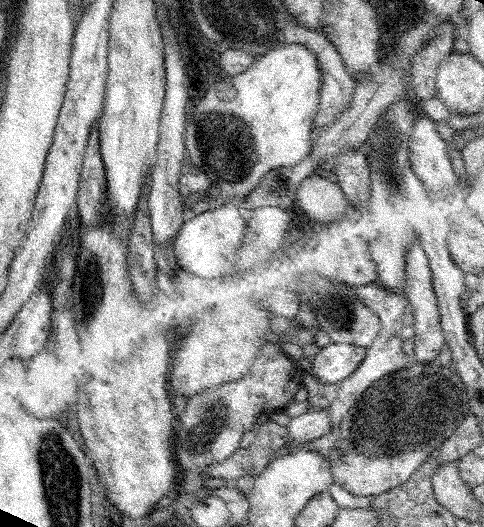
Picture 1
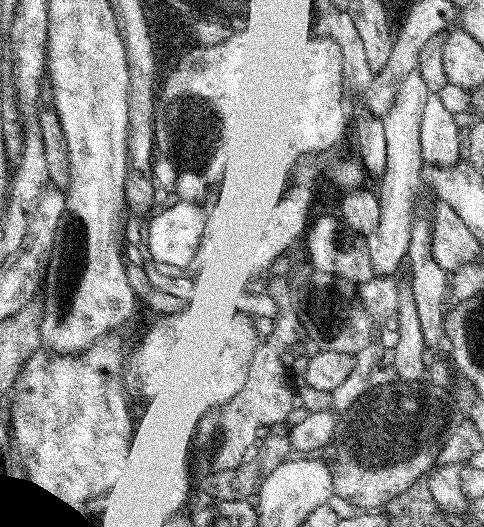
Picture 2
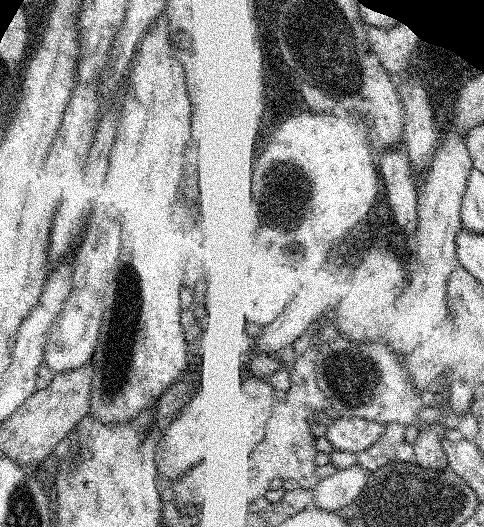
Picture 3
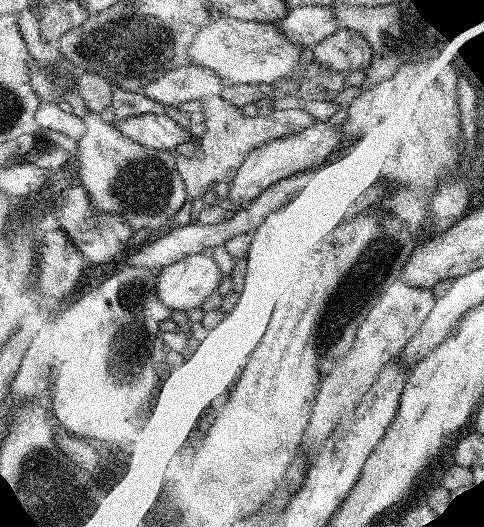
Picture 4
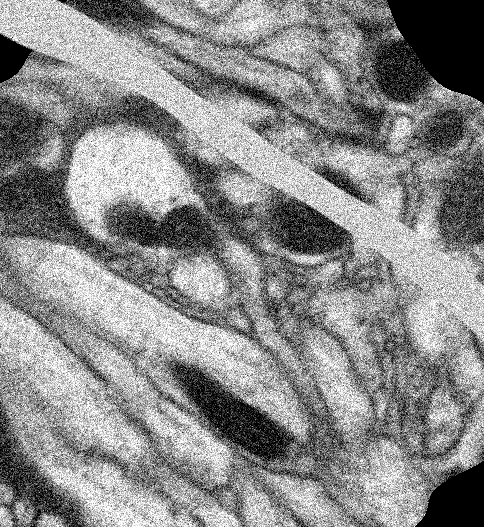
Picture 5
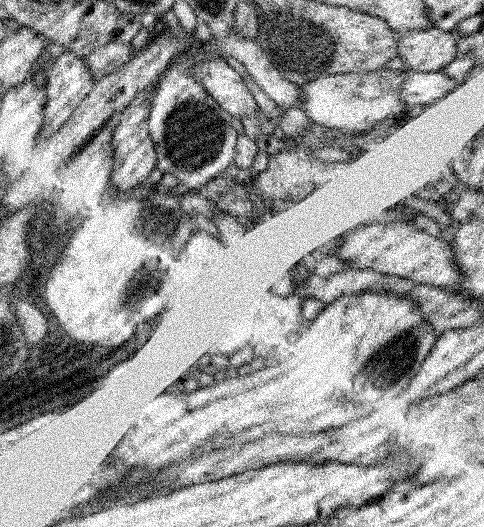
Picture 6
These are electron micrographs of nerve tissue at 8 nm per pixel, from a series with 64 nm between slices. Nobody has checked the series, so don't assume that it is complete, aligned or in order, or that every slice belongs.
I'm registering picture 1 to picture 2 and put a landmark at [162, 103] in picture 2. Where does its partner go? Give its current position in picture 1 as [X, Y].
[194, 123]

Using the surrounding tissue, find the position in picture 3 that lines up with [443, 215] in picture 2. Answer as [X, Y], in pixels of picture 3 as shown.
[477, 297]

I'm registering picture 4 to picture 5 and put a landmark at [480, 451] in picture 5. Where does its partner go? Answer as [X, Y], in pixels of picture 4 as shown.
[362, 9]

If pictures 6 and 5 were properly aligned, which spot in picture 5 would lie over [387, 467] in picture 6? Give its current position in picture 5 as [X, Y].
[184, 477]

